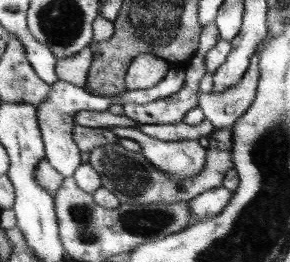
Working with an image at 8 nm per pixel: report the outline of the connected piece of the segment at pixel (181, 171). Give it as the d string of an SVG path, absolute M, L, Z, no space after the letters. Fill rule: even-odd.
M112 127L110 133L119 138L128 138L141 143L144 157L175 180L197 176L206 163L207 149L197 140L162 141L144 135L136 128Z

